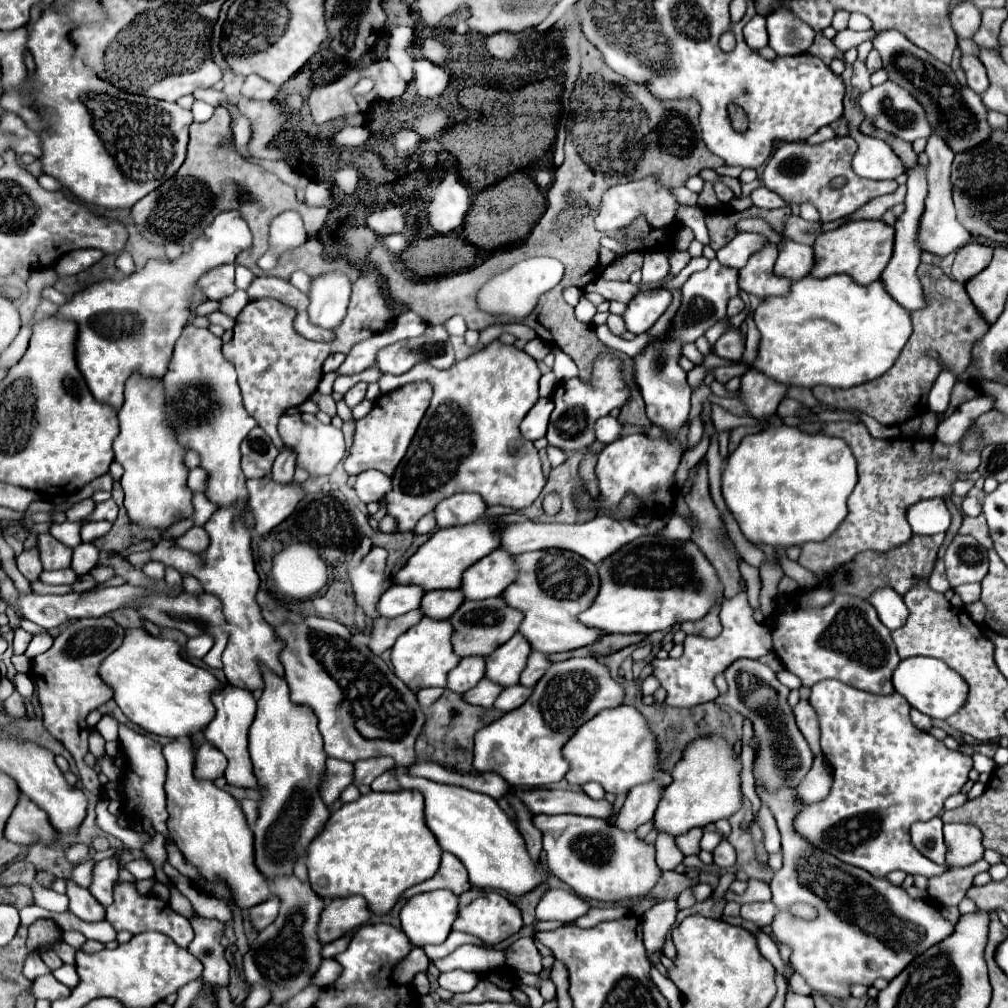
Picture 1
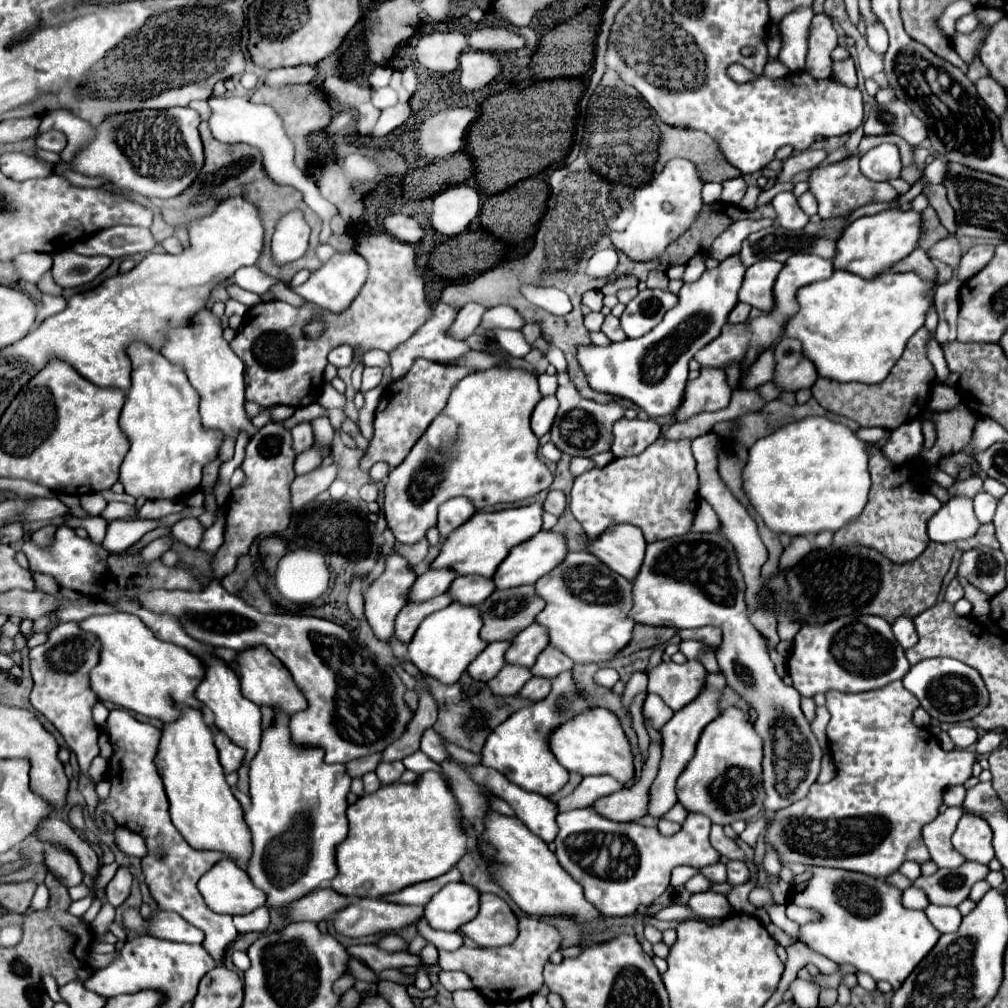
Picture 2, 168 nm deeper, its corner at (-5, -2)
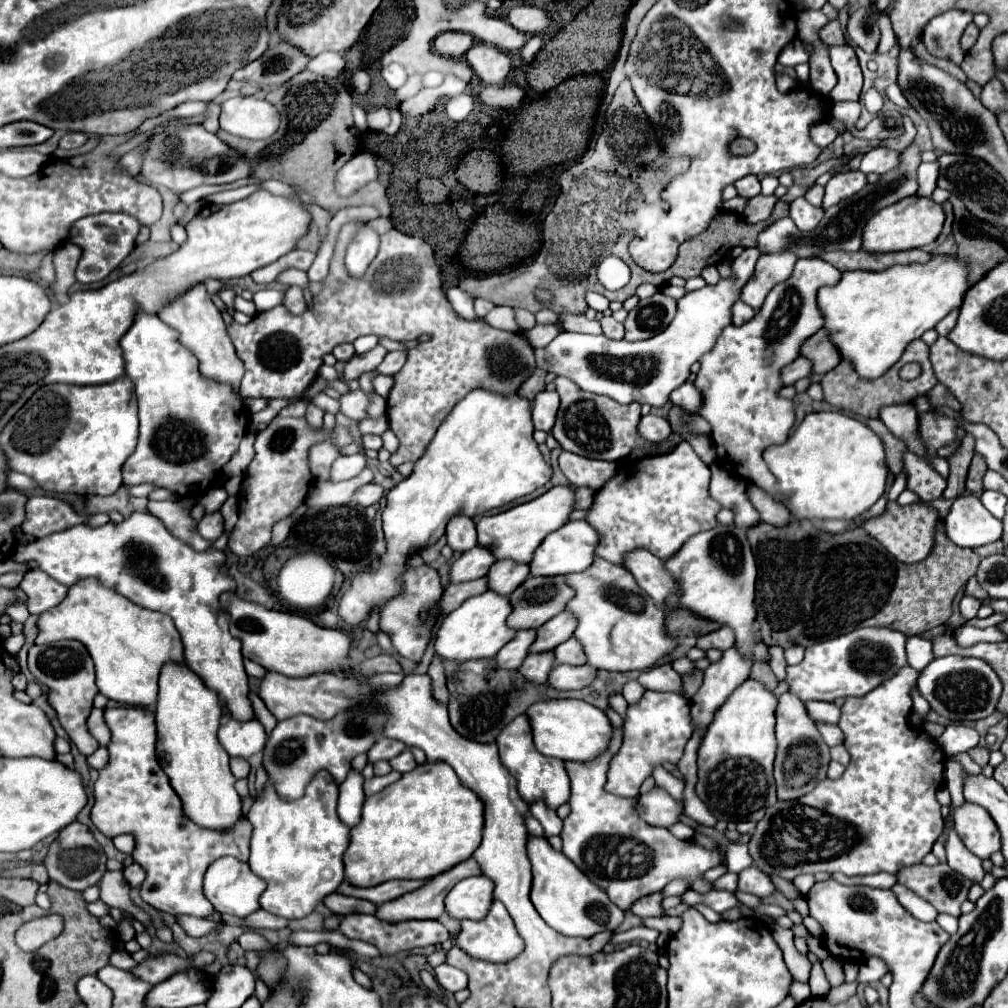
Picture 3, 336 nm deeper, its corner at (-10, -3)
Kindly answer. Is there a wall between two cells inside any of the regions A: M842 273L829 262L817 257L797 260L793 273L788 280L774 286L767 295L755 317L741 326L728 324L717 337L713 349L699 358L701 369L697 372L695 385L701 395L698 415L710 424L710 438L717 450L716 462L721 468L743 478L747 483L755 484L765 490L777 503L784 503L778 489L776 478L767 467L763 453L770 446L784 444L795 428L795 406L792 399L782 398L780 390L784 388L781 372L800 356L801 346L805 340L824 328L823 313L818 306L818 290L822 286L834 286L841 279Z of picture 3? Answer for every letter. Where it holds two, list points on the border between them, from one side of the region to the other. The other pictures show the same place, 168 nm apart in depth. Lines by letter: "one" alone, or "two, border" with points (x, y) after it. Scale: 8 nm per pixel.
A: one

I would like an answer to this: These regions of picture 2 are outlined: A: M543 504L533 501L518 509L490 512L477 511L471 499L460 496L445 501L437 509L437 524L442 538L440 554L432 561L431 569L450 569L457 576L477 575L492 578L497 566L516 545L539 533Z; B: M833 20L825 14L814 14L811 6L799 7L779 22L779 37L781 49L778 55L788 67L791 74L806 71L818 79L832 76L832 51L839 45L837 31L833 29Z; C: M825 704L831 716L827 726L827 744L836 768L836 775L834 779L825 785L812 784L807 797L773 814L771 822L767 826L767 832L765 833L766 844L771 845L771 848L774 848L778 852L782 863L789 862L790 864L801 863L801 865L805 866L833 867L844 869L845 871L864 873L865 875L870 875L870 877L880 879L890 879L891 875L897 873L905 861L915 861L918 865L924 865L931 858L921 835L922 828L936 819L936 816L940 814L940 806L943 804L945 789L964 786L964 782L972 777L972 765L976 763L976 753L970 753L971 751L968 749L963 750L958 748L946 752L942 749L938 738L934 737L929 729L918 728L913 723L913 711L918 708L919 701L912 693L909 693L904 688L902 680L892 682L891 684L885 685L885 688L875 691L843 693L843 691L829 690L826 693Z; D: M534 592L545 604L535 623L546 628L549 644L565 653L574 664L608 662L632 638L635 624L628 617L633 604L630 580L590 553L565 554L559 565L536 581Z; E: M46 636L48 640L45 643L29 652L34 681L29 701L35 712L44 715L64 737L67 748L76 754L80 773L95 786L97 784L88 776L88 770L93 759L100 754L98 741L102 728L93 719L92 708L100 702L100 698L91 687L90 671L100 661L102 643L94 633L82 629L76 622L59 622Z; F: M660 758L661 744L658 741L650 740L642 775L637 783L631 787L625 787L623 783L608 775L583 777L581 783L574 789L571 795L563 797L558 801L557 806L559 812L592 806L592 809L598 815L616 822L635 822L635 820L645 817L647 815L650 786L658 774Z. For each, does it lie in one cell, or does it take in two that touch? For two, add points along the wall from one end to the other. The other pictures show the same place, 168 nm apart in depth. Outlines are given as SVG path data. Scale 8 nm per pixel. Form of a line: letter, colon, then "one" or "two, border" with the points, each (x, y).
A: two, border (477, 512), (459, 525), (442, 539)
B: two, border (814, 14), (809, 26), (809, 45), (804, 61), (805, 70)
C: one
D: one
E: one
F: two, border (625, 787), (606, 796), (600, 796), (590, 805)

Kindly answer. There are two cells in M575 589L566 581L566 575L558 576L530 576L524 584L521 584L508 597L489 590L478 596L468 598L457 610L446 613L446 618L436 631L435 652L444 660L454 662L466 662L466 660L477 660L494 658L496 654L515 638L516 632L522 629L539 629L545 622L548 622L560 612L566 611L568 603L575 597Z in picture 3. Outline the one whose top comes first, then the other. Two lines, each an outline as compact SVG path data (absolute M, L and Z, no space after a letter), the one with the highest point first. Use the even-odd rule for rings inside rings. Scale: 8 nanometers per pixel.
M566 575L558 576L530 576L508 598L513 610L507 617L508 626L515 630L539 629L560 612L566 611L568 603L575 597L575 589L566 581Z
M489 590L478 596L468 598L457 610L446 613L446 618L436 631L435 652L444 660L466 662L494 658L496 654L515 638L517 630L508 626L507 617L510 616L513 605L508 597Z

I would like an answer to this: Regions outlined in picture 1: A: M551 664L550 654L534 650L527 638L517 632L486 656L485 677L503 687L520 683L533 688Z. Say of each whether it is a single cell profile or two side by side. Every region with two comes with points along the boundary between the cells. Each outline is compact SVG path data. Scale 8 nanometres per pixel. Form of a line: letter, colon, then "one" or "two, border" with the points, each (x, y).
A: two, border (533, 649), (528, 655), (520, 673), (520, 682)

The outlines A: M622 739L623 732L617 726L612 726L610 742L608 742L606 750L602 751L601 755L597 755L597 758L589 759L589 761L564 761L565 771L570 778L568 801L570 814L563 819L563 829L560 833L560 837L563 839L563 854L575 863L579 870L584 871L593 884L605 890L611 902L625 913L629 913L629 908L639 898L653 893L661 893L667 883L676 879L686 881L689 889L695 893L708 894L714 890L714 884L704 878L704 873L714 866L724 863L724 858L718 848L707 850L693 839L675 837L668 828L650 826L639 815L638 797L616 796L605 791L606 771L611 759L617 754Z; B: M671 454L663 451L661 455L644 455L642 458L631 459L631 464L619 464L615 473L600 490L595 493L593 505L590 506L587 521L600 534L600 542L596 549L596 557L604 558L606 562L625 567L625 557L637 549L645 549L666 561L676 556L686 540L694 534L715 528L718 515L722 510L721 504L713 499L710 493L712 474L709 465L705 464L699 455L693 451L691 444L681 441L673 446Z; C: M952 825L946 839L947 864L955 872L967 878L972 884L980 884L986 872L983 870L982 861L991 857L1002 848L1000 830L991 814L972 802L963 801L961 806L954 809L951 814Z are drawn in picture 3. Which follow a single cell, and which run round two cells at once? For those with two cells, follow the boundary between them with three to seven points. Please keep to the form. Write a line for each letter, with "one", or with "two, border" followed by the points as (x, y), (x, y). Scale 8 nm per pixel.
A: one
B: one
C: two, border (952, 824), (954, 832), (962, 843), (982, 860)

